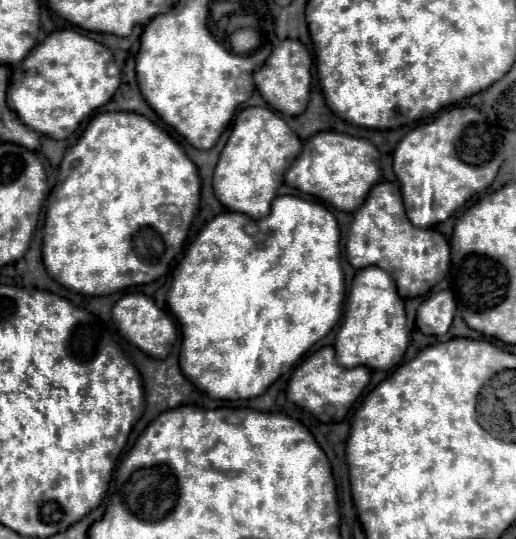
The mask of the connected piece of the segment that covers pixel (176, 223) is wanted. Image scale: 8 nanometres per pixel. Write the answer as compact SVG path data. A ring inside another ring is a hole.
M106 113L96 114L96 117L88 123L86 131L78 139L76 145L72 145L60 165L58 173L58 183L54 185L48 205L46 205L46 225L44 225L44 245L42 245L42 261L52 279L56 279L62 287L72 289L82 295L92 295L92 297L102 297L102 295L112 295L116 291L128 289L132 285L142 285L142 283L152 283L158 277L162 277L170 261L176 257L176 253L182 249L184 239L188 235L190 223L194 219L194 213L200 203L200 177L196 165L188 159L188 155L182 151L182 147L176 143L165 130L146 119L144 115L138 113Z

